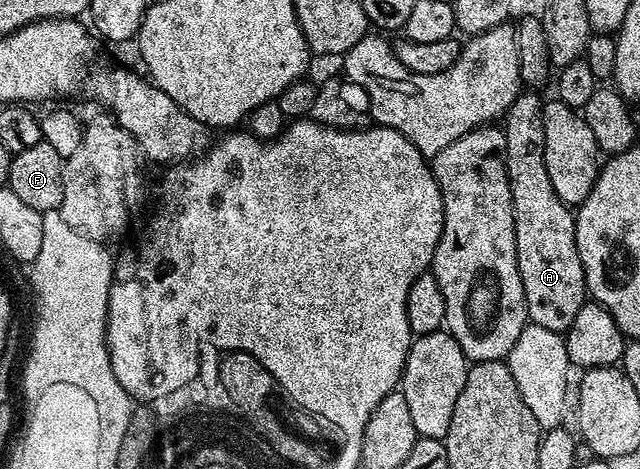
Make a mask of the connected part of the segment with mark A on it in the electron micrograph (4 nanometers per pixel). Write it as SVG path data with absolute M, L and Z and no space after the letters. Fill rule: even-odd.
M522 92L511 104L503 119L503 129L507 140L505 167L511 184L513 219L515 220L515 240L517 241L517 263L523 280L525 313L528 321L551 332L561 334L572 330L575 316L581 314L587 305L585 273L579 260L579 248L575 244L575 214L570 206L555 193L551 176L547 176L547 160L543 160L543 108L545 102L537 92Z

